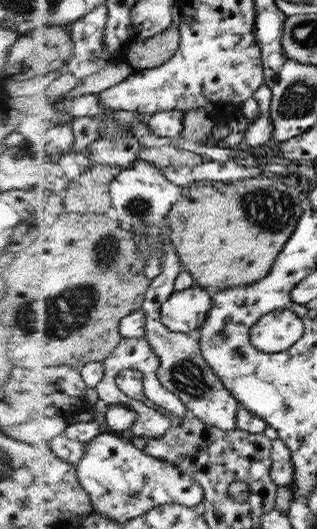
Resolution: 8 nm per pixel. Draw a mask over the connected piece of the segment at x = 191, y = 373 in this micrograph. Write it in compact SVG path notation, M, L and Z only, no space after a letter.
M163 236L160 244L165 250L165 271L158 278L153 280L153 284L147 294L143 311L147 314L147 339L154 347L156 354L160 355L161 367L159 370L160 380L164 386L175 392L189 406L192 415L197 416L218 428L224 430L236 430L239 428L239 410L242 408L241 401L233 394L231 389L224 384L218 376L215 368L207 361L203 353L203 344L197 334L174 332L163 321L163 306L175 294L177 281L180 273L185 269L183 260L178 249L172 247L172 238Z

